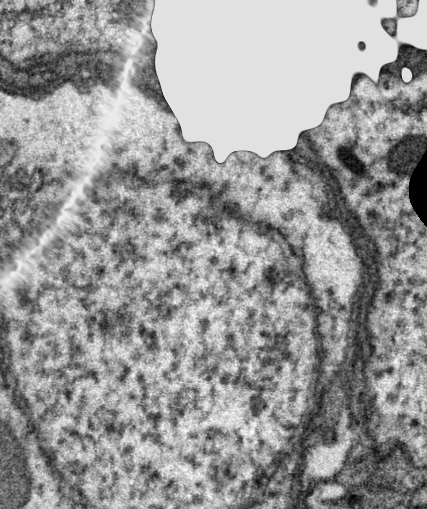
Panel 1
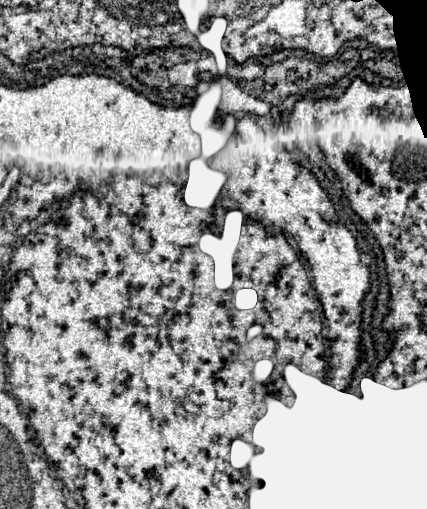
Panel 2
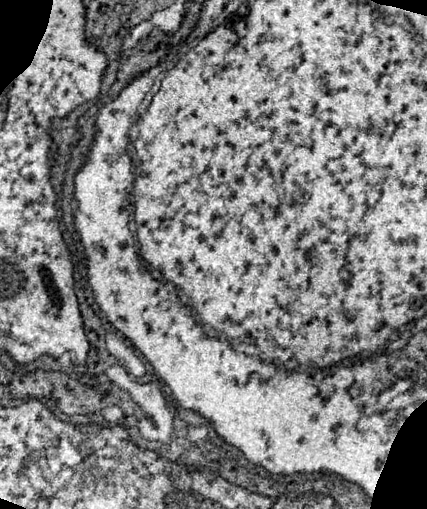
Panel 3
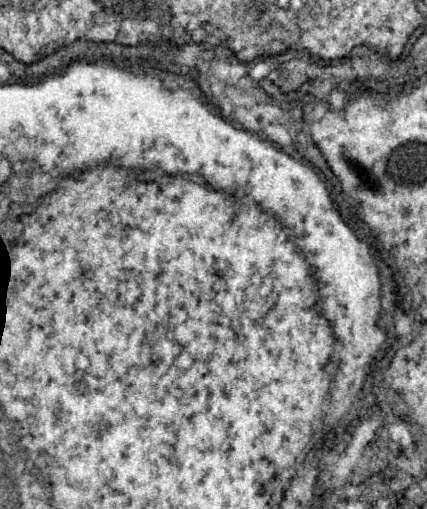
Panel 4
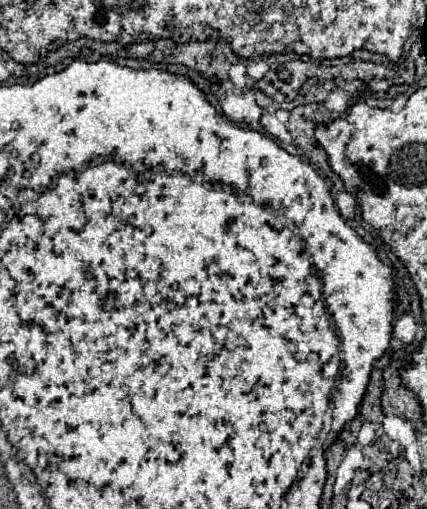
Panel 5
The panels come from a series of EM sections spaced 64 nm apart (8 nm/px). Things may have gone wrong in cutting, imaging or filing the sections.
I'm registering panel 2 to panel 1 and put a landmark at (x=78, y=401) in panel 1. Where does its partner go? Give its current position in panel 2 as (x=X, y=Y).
(x=82, y=405)

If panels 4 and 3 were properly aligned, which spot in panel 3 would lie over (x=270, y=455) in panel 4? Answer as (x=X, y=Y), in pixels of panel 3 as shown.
(x=225, y=46)

